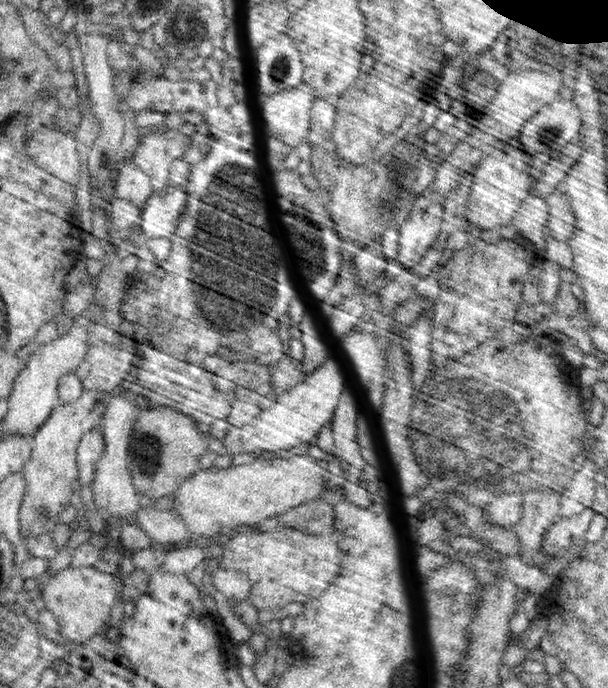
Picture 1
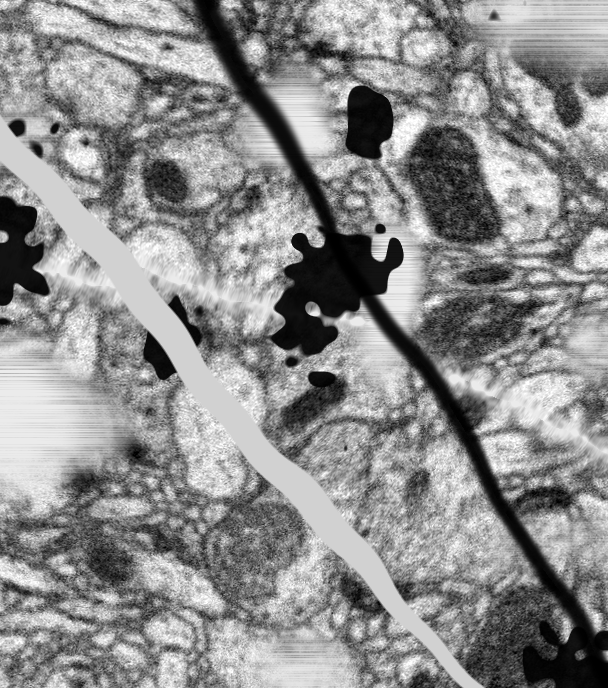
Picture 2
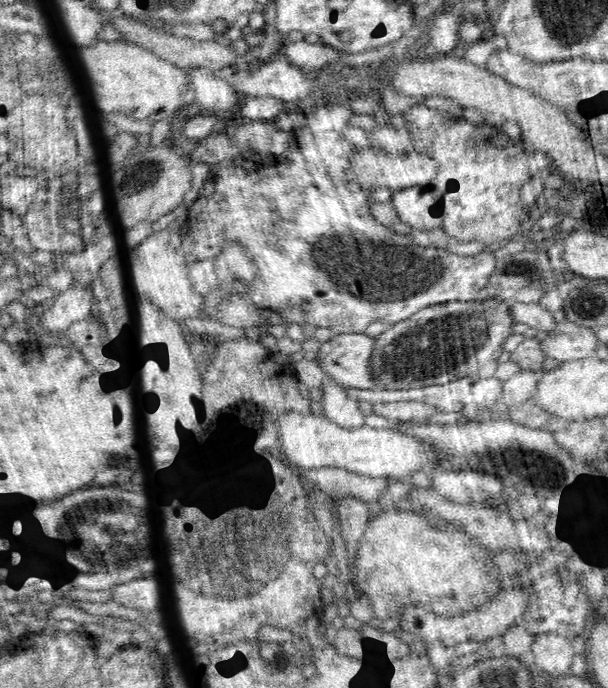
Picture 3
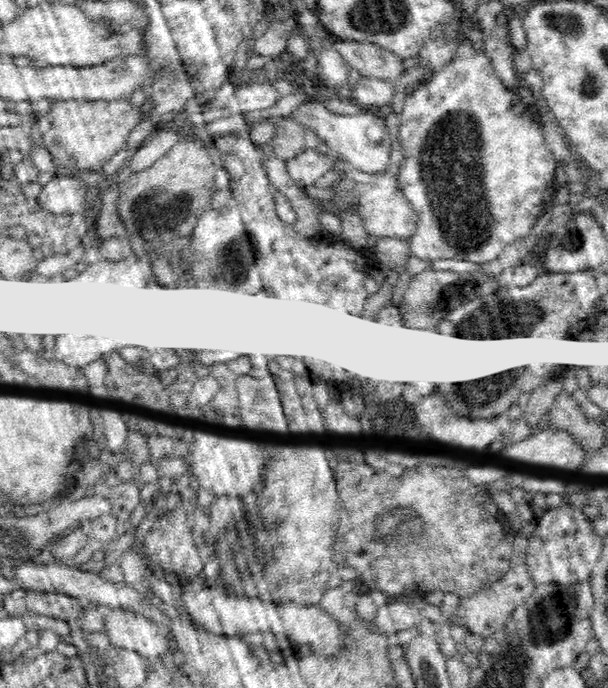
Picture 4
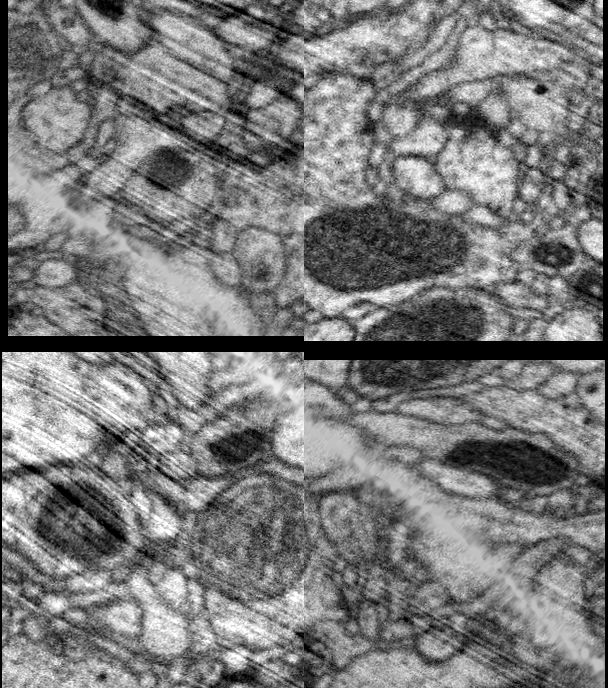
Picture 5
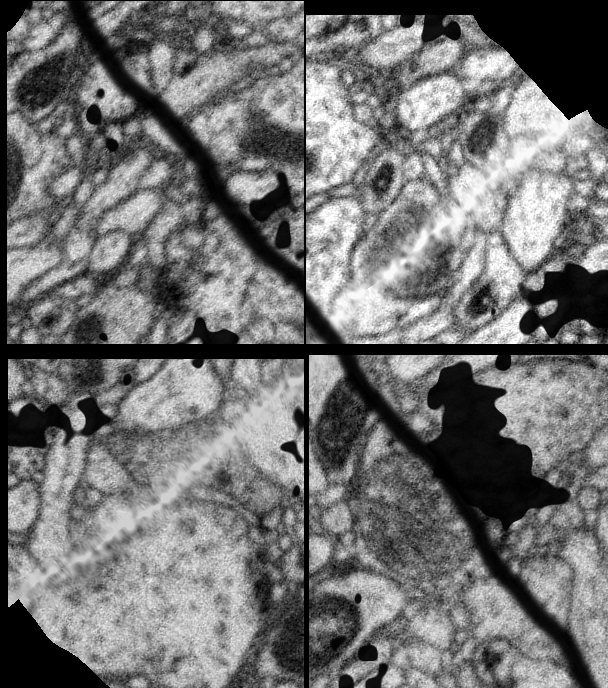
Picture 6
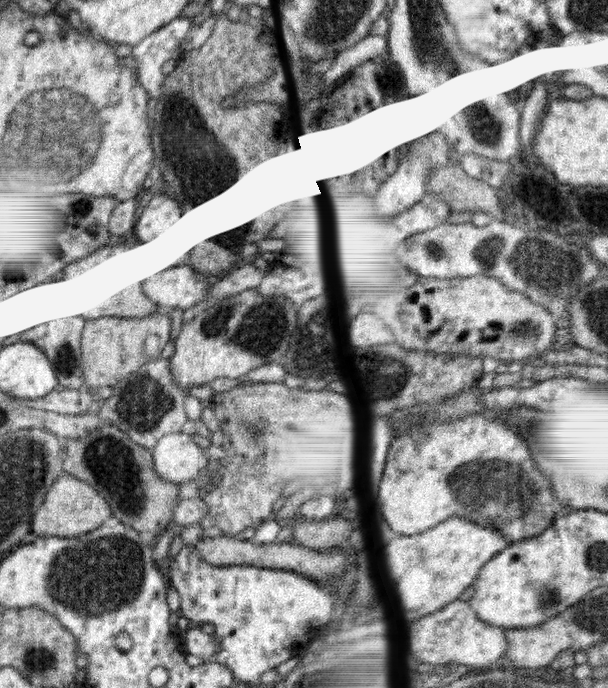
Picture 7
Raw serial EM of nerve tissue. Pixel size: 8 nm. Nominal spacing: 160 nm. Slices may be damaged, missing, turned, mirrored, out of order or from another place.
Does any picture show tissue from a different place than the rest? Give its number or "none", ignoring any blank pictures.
7

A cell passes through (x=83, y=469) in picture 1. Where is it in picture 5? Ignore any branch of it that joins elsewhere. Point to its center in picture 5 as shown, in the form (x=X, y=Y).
(x=206, y=127)

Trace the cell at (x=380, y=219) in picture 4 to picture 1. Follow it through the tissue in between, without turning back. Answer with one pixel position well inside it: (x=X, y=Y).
(x=160, y=214)

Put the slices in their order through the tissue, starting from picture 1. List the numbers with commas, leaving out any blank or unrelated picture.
1, 5, 3, 6, 2, 4

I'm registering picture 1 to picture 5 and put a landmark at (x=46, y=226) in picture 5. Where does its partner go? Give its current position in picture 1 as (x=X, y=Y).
(x=192, y=590)

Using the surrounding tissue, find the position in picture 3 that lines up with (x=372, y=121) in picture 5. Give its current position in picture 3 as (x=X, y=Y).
(x=377, y=146)

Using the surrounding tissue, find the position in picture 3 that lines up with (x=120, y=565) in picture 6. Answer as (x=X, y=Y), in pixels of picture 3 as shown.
(x=1, y=370)

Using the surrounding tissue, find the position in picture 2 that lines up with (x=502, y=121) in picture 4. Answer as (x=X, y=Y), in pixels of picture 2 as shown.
(x=497, y=146)

